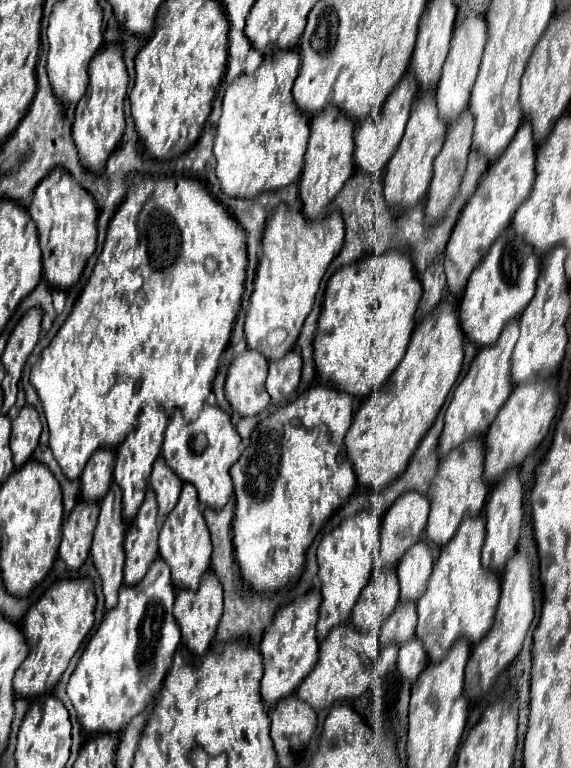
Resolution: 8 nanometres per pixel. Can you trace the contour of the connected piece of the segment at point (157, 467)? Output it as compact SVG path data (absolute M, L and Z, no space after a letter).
M159 456L153 464L153 472L151 472L151 480L149 480L151 488L155 490L157 496L157 504L159 504L159 518L163 520L177 504L183 480L177 478L177 474L171 472L171 468L165 464L165 458Z

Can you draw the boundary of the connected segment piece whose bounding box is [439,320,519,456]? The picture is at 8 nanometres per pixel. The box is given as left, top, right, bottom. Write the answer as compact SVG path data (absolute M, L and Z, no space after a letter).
M509 320L505 324L505 332L501 332L501 340L497 344L491 344L489 348L481 348L475 360L471 362L471 368L467 376L461 380L461 384L455 388L453 400L445 412L445 428L439 438L439 454L445 456L449 450L457 448L463 440L473 436L485 436L489 424L497 416L501 404L509 398L513 390L511 382L511 352L519 338L519 320Z

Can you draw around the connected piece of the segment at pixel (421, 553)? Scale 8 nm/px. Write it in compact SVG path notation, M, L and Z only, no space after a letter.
M417 542L413 544L413 548L409 548L409 552L405 552L405 556L397 564L397 578L403 602L415 602L425 592L431 568L433 556L425 542Z

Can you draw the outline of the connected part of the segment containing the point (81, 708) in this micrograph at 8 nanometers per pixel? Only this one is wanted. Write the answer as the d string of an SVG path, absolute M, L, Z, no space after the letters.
M159 558L137 586L121 586L117 606L105 614L97 632L89 638L67 684L67 696L87 732L119 732L161 690L181 640L171 612L173 600L171 570Z

